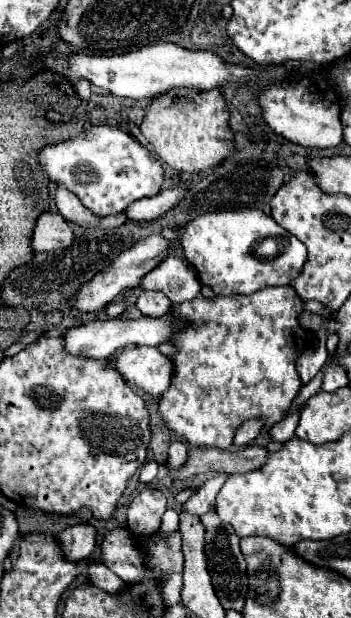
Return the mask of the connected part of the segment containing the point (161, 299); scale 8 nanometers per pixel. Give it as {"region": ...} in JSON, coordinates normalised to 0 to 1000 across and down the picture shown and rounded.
{"region":[[[405,471],[387,497],[422,513],[462,513],[484,500],[484,484],[462,471]]]}

